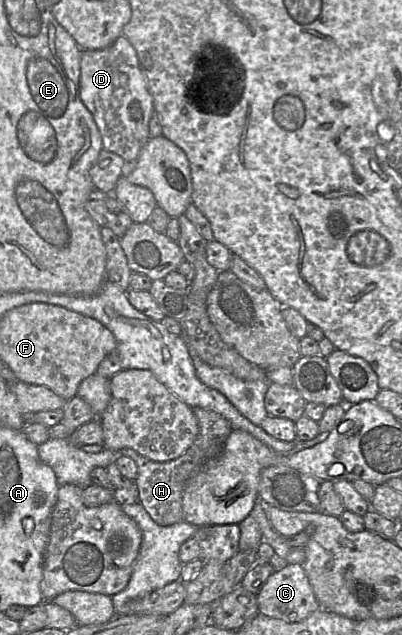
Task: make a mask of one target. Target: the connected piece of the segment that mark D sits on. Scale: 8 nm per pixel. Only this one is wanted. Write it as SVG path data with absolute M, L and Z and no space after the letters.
M121 35L110 46L100 50L83 50L80 61L79 97L90 111L102 137L105 150L134 163L150 138L149 122L154 113L153 99L139 65L138 55L128 39Z

